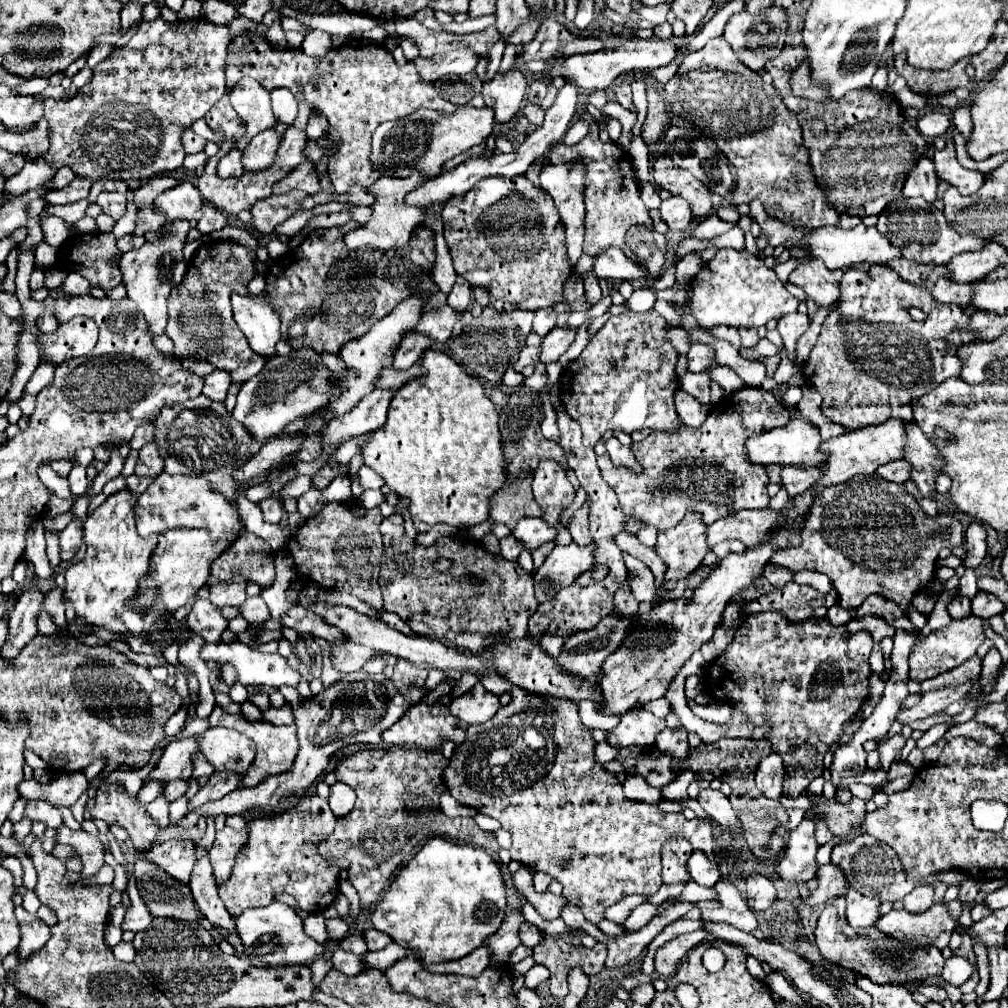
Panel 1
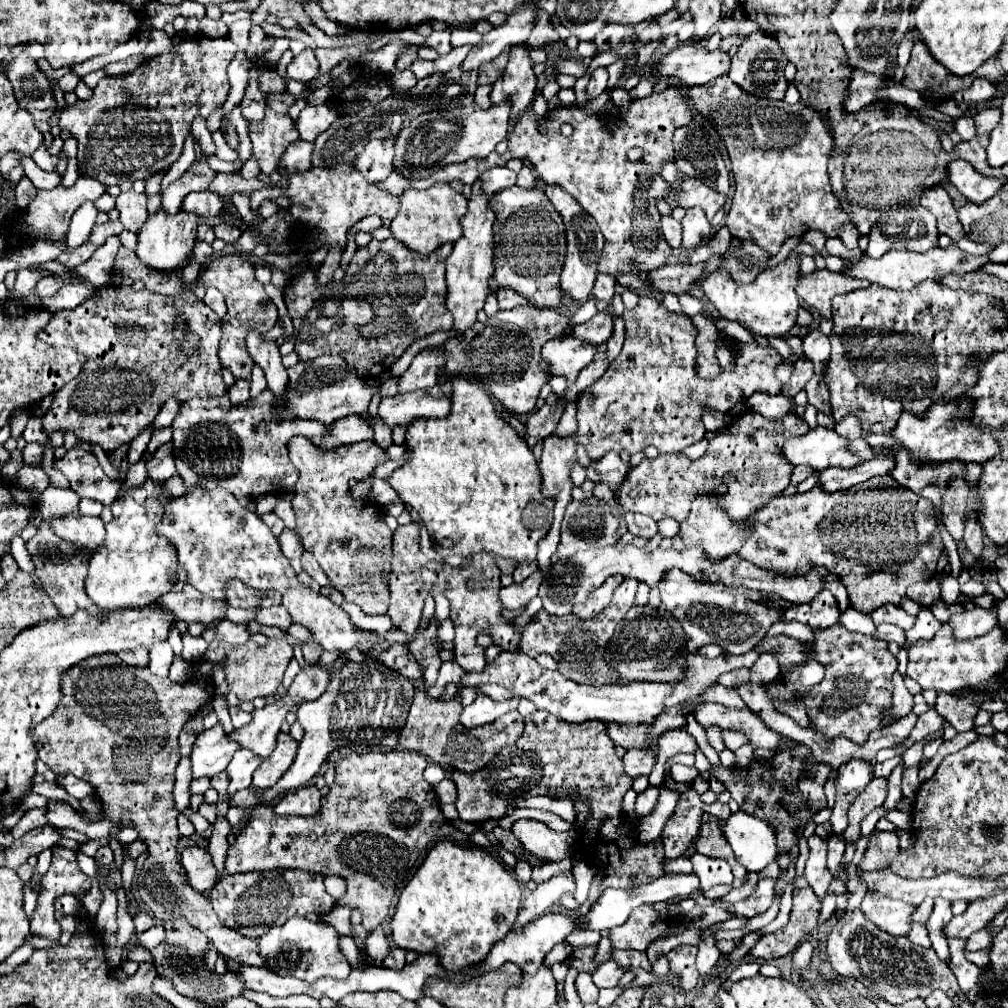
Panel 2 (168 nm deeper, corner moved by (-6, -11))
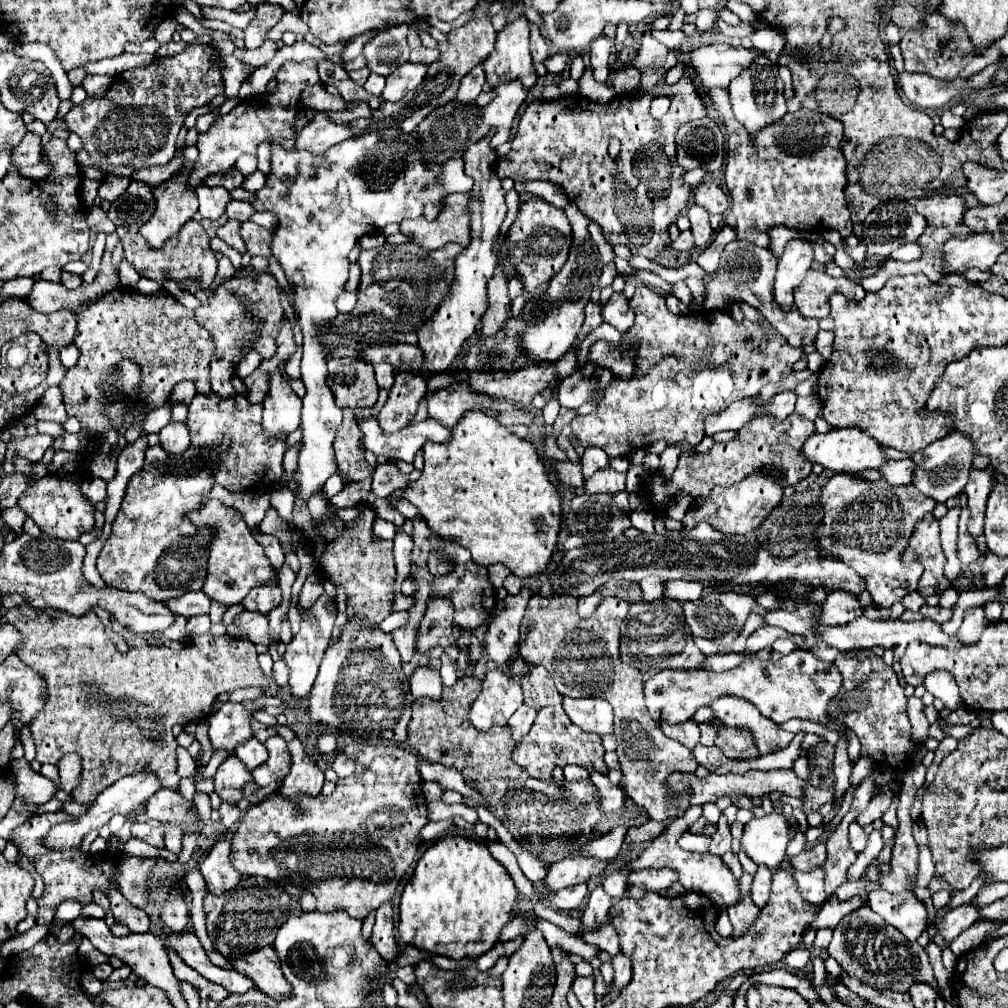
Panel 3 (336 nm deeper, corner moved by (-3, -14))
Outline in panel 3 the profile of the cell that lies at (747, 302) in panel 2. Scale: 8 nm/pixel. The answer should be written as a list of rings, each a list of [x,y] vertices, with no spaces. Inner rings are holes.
[[[789,240],[777,264],[775,304],[793,304],[793,288],[805,278],[813,264],[813,248],[805,240]]]

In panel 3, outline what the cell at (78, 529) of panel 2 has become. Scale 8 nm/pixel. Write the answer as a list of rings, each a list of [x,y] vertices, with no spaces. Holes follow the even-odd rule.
[[[49,474],[41,480],[37,480],[31,488],[25,490],[25,494],[19,498],[17,506],[35,520],[35,524],[41,528],[41,532],[61,538],[61,540],[77,540],[83,532],[91,530],[95,520],[93,512],[95,506],[81,494],[81,484],[75,480],[67,480],[57,474]]]

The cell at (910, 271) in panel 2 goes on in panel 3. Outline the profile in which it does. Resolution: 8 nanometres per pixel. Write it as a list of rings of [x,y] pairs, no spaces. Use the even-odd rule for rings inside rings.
[[[973,232],[965,240],[955,238],[945,244],[943,270],[945,274],[957,274],[971,268],[989,270],[1003,252],[1007,252],[1007,248],[995,242],[991,232]]]

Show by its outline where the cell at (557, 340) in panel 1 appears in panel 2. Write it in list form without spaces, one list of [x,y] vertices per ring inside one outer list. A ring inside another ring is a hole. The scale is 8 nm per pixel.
[[[596,313],[590,321],[576,325],[570,333],[570,337],[588,341],[592,345],[606,343],[610,339],[610,335],[612,335],[612,317],[608,313]]]

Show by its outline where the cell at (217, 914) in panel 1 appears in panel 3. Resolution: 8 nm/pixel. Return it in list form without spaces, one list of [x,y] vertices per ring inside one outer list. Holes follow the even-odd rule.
[[[223,802],[223,804],[221,804],[221,808],[219,808],[219,814],[221,814],[221,822],[223,822],[227,828],[231,828],[231,826],[239,820],[241,810],[239,810],[237,806],[229,804],[229,802]]]

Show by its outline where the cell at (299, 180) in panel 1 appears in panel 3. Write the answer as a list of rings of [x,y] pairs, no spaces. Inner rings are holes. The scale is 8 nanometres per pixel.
[[[233,200],[229,206],[227,206],[227,216],[233,218],[233,220],[239,220],[239,222],[245,222],[249,220],[249,216],[253,214],[253,206],[249,202],[237,202]]]

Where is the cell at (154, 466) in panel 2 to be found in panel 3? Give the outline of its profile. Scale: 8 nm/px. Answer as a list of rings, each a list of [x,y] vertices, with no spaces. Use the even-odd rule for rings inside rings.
[[[169,422],[161,432],[159,432],[159,442],[169,454],[183,454],[183,450],[189,448],[191,438],[189,438],[189,428],[185,422]]]

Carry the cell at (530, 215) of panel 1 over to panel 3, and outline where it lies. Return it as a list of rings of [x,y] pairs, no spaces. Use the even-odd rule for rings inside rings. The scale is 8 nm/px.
[[[535,198],[519,206],[517,220],[513,222],[507,234],[507,246],[511,250],[507,254],[507,262],[521,276],[523,288],[531,294],[537,294],[545,290],[549,280],[563,268],[571,250],[571,242],[573,242],[573,232],[565,212],[545,200]]]

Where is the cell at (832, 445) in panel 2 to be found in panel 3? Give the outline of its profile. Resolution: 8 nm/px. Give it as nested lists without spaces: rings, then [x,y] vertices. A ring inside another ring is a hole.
[[[849,426],[849,428],[841,428],[841,430],[831,430],[827,434],[813,434],[805,446],[803,446],[803,454],[815,462],[825,466],[827,470],[833,472],[845,472],[845,474],[855,474],[867,468],[881,468],[889,456],[883,452],[883,446],[879,442],[875,442],[873,436],[865,434],[865,430],[857,428],[857,426]]]

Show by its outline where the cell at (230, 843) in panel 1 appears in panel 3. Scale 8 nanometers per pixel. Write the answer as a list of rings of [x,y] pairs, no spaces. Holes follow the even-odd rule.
[[[354,741],[343,750],[355,762],[357,770],[353,778],[339,778],[333,794],[317,798],[297,798],[301,800],[303,814],[297,818],[293,814],[293,802],[285,802],[279,794],[273,798],[251,806],[233,834],[233,866],[243,876],[263,876],[275,882],[287,880],[293,886],[309,890],[317,898],[317,910],[333,912],[345,910],[353,918],[363,920],[371,910],[377,910],[383,902],[393,898],[403,876],[419,860],[423,848],[419,846],[419,832],[427,824],[427,802],[421,792],[421,778],[417,772],[417,756],[401,744],[369,744]],[[387,814],[377,822],[369,822],[371,816]]]

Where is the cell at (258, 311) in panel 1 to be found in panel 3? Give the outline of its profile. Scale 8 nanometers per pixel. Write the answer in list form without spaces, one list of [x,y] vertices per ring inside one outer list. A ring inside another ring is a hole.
[[[281,372],[271,374],[271,388],[263,400],[263,430],[269,438],[289,436],[301,422],[301,398],[291,390]]]

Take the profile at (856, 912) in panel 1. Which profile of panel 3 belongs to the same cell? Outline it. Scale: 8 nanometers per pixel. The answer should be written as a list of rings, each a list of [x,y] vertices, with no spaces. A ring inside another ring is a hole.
[[[877,890],[867,894],[871,910],[883,916],[891,926],[895,926],[907,940],[917,940],[927,926],[927,908],[917,900],[913,892],[889,894]]]

